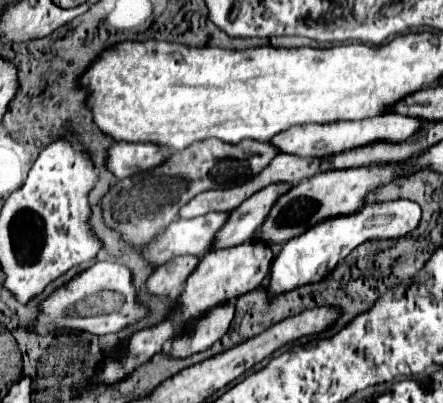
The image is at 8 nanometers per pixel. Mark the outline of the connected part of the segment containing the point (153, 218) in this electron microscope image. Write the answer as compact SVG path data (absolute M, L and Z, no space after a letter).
M215 138L195 142L189 148L171 154L165 164L153 168L151 172L135 174L129 180L119 180L117 186L111 188L103 198L105 222L133 244L145 244L159 230L177 220L181 206L185 206L193 196L213 188L233 188L237 184L245 184L249 178L267 168L277 154L277 148L273 148L269 142L263 144L243 140L239 144L227 144Z

